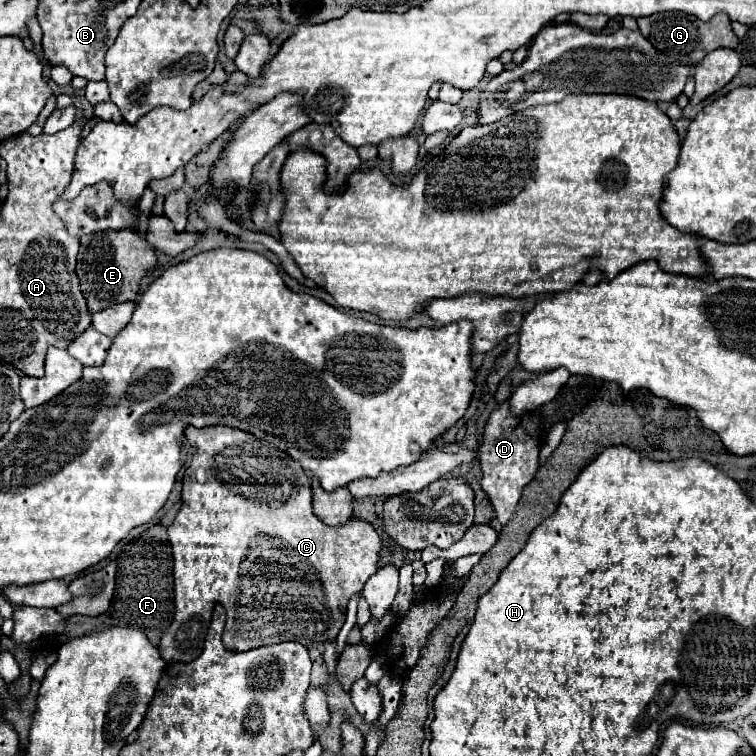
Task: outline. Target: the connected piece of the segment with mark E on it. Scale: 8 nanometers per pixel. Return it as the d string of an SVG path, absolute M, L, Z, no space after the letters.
M133 228L105 230L81 240L77 254L77 276L81 292L87 300L89 312L105 310L113 304L135 300L139 282L149 268L157 264L157 254L149 242L145 242Z

